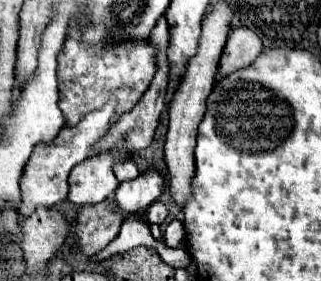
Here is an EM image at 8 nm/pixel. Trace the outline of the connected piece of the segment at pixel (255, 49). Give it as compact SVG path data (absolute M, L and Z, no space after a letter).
M246 27L234 29L220 57L220 75L230 75L232 71L250 67L260 53L262 53L262 43L252 29Z

